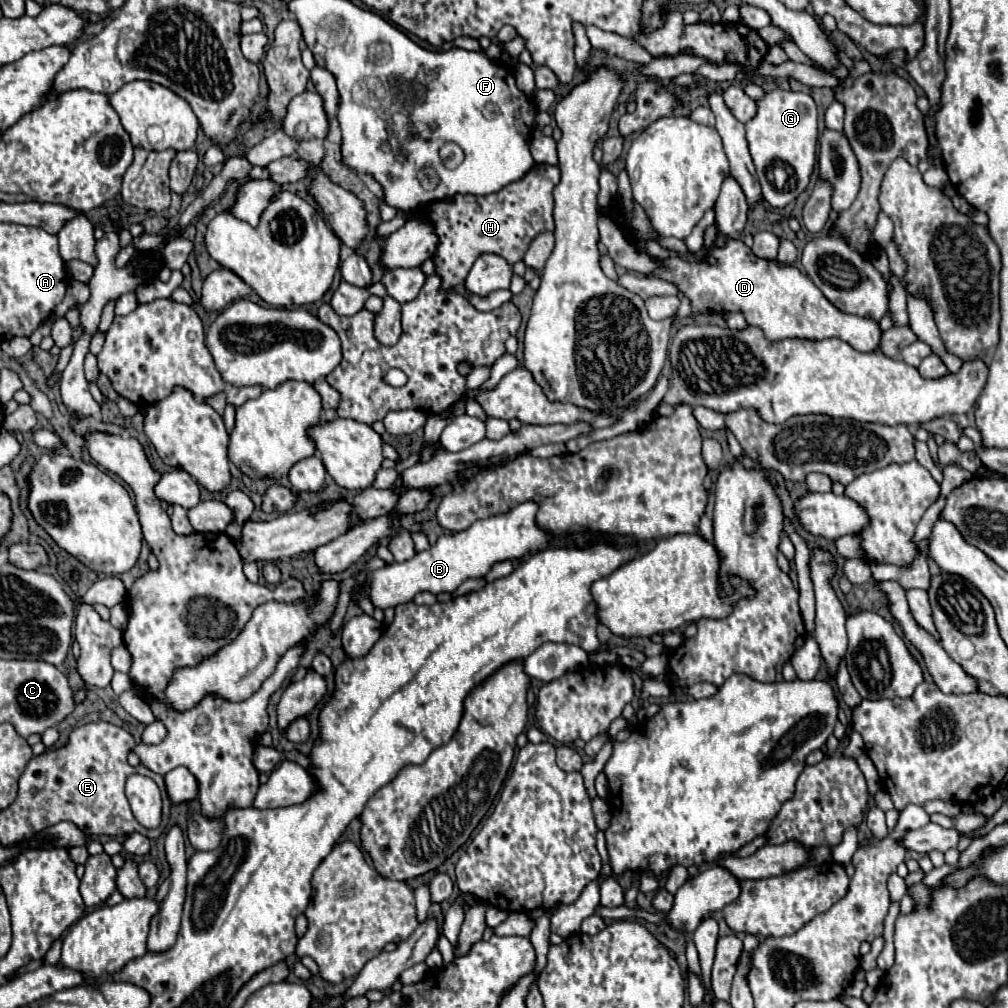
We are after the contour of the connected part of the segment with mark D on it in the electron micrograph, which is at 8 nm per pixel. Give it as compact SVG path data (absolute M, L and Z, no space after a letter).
M708 227L704 235L704 249L718 259L718 265L706 263L686 263L682 259L668 259L664 267L656 269L654 275L676 283L680 293L692 301L692 313L744 313L748 325L756 325L764 331L770 341L782 341L788 337L822 341L830 337L838 337L850 343L856 351L862 353L878 353L878 343L882 337L882 329L876 321L866 317L856 317L838 311L814 283L802 275L792 265L782 265L778 261L768 261L756 257L750 247L746 247L740 239L728 241L722 249L708 249L716 235L716 227Z

